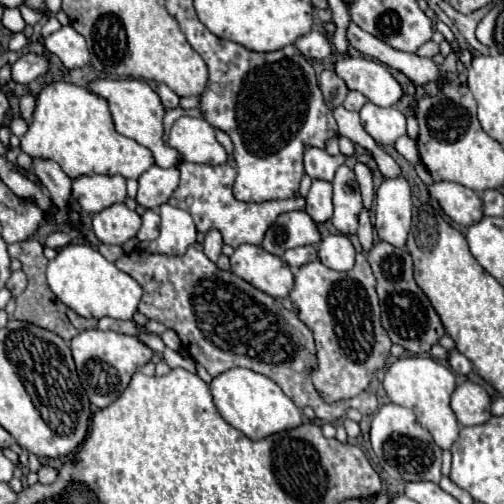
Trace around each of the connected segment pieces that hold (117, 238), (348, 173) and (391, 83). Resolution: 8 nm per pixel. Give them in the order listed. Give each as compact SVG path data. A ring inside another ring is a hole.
M113 204L93 216L93 232L103 244L125 244L141 226L141 216L125 204Z
M345 164L337 168L337 174L333 180L333 206L335 206L335 212L331 218L333 226L345 236L355 234L357 216L363 208L363 202L361 202L355 174Z
M341 58L335 72L345 80L349 90L357 90L377 106L395 106L403 94L389 68L369 58Z

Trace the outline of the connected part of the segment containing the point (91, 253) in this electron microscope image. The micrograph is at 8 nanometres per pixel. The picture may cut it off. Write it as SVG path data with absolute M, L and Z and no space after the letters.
M69 244L69 246L65 246L57 254L57 258L47 264L47 282L49 282L49 288L55 292L55 296L83 318L97 318L99 320L103 316L109 316L109 318L117 318L117 320L131 320L133 314L137 312L137 304L141 300L141 286L129 274L121 272L115 264L107 262L89 244Z

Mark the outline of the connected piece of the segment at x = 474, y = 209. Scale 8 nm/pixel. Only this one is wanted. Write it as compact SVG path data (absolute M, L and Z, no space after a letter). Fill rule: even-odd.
M445 180L429 184L427 190L429 190L429 196L439 202L443 212L453 222L461 226L469 226L481 220L483 216L481 200L473 190L455 182L445 182Z

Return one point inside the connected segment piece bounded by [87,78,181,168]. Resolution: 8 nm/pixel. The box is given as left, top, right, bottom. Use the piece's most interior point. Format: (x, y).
(136, 110)

